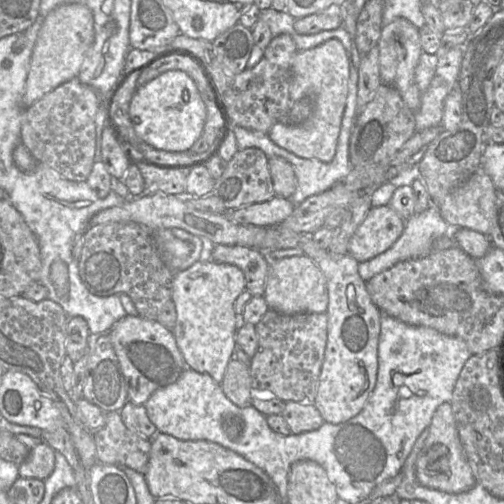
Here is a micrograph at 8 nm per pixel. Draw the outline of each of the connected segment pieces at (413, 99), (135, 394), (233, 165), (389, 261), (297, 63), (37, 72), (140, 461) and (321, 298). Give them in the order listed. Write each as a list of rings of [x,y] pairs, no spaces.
[[[399,17],[383,26],[377,43],[381,81],[394,87],[407,107],[415,113],[420,108],[421,94],[415,82],[414,71],[423,50],[420,45],[419,28],[409,20]]]
[[[127,314],[112,326],[109,335],[126,381],[129,402],[144,405],[156,390],[174,383],[187,368],[172,331],[156,320]]]
[[[250,147],[238,150],[227,162],[223,174],[214,181],[212,195],[218,197],[228,211],[261,203],[275,196],[272,178],[268,167],[269,157],[259,148]]]
[[[431,204],[423,212],[414,213],[406,220],[402,235],[392,247],[370,260],[360,262],[358,265],[359,275],[367,282],[376,274],[391,268],[401,261],[426,257],[434,251],[434,244],[437,239],[443,236],[452,236],[454,230],[455,229],[443,219],[438,206]]]
[[[329,39],[314,48],[298,50],[292,58],[289,94],[294,100],[311,98],[313,110],[299,125],[274,124],[268,132],[269,138],[298,157],[331,162],[336,153],[345,111],[349,76],[349,61],[344,46],[338,39]]]
[[[85,3],[61,4],[48,13],[33,47],[23,96],[23,108],[29,108],[48,92],[77,77],[94,38],[93,14]]]
[[[119,412],[106,413],[104,426],[93,432],[93,438],[98,462],[126,466],[145,475],[151,440],[128,429]]]
[[[307,255],[270,260],[263,297],[269,309],[285,315],[326,313],[328,308],[326,278]]]

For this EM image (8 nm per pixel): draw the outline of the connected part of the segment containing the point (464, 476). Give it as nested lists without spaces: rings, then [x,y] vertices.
[[[449,402],[441,404],[432,417],[429,435],[417,456],[416,479],[424,487],[450,494],[467,492],[476,485],[460,442],[452,406]]]

